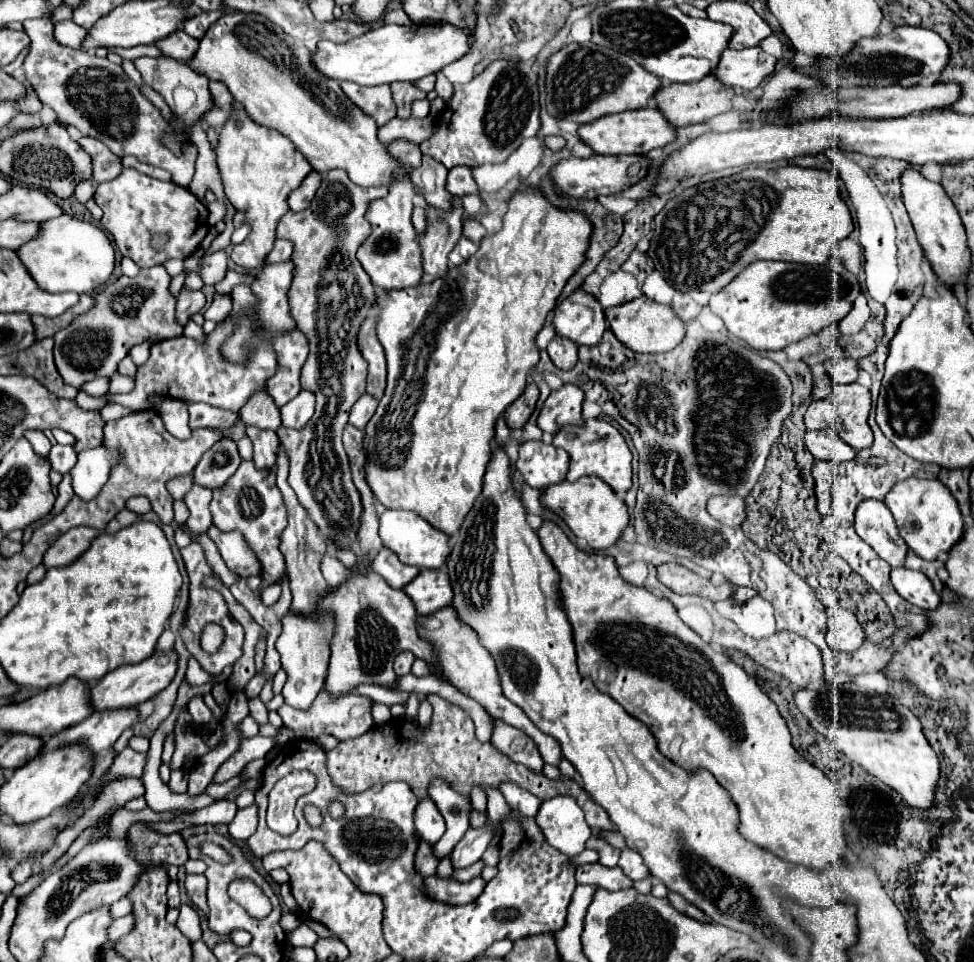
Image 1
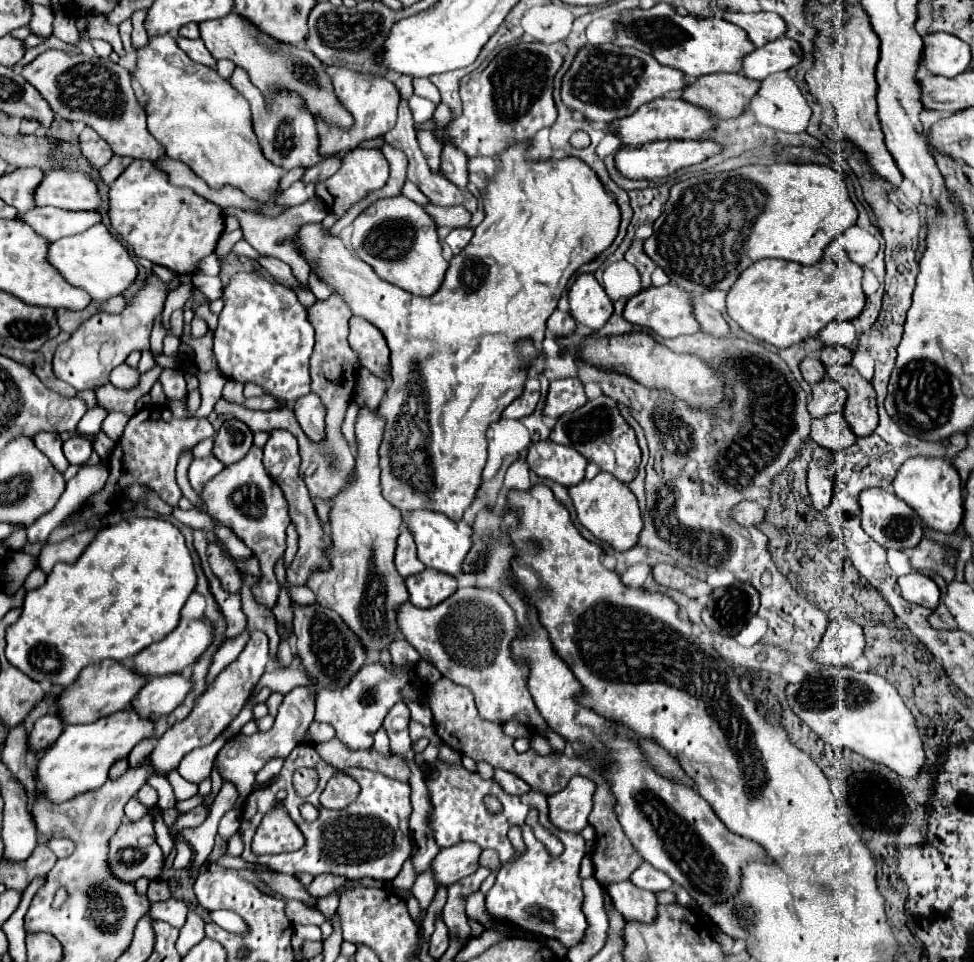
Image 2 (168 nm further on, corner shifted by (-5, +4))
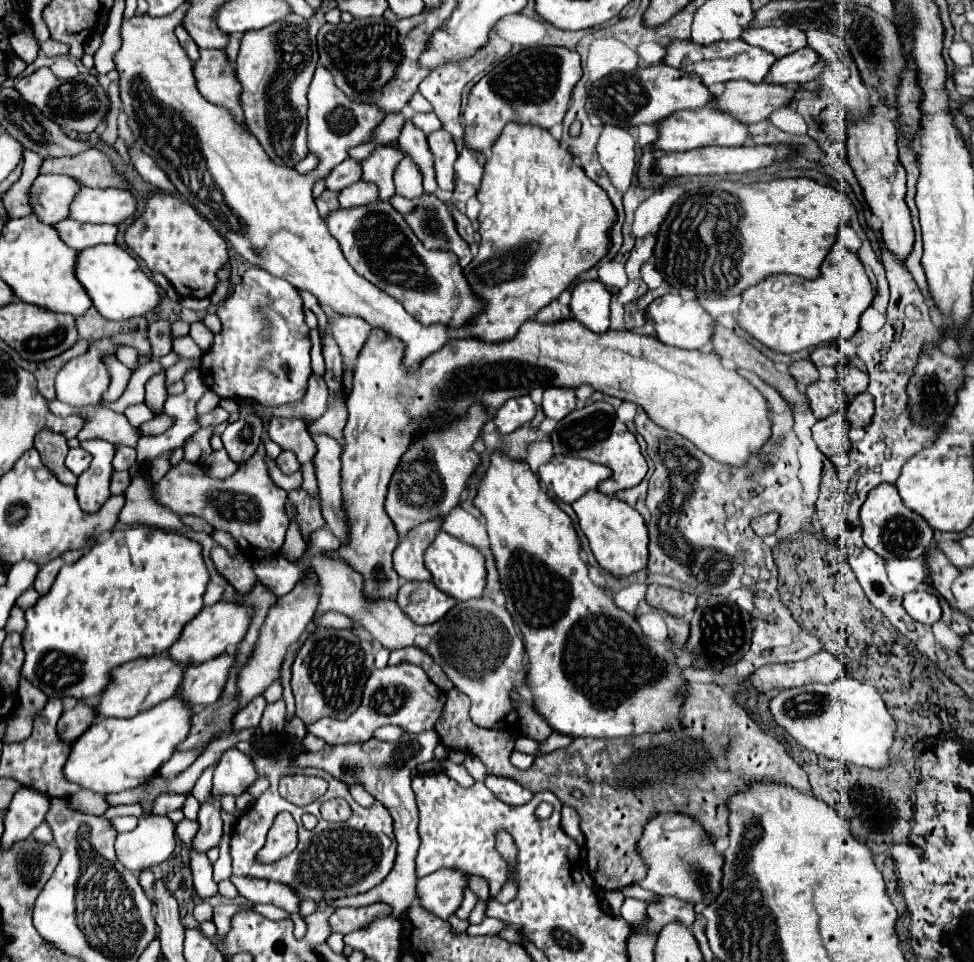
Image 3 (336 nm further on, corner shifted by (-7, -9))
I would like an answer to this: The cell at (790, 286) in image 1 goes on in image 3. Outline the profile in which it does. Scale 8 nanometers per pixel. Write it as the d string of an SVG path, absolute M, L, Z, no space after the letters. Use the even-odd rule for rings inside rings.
M836 241L820 267L821 277L808 281L796 275L768 275L742 295L738 325L750 337L778 353L798 353L802 349L850 339L860 315L872 303L870 279L860 259L842 241Z

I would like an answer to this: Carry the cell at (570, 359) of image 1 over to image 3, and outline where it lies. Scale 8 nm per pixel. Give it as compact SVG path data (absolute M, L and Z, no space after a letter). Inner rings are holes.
M552 301L548 307L540 309L540 313L536 315L536 321L540 321L540 323L558 323L558 321L566 321L570 317L572 317L572 313L570 313L568 305L562 305L560 301Z

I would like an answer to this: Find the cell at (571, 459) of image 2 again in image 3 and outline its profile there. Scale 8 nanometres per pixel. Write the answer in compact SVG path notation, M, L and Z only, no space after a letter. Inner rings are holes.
M554 455L548 463L540 465L538 477L542 489L556 495L564 503L574 503L586 491L596 489L604 477L610 477L610 469L586 459Z

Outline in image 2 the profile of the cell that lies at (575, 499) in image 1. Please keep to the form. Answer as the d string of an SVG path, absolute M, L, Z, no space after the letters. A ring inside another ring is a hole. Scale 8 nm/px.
M598 474L592 480L582 480L580 484L568 488L568 492L574 502L580 524L588 528L598 540L610 544L618 552L626 552L638 544L638 536L644 528L644 522L640 516L636 496L624 482L616 480L610 474Z

